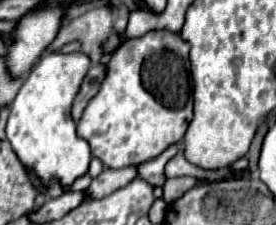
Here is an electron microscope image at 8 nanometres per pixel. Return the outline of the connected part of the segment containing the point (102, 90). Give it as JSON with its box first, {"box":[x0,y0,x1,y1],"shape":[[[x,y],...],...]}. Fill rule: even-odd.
{"box":[77,31,193,169],"shape":[[[151,31],[143,37],[127,39],[115,49],[105,67],[105,79],[77,123],[77,135],[89,143],[93,157],[101,159],[109,169],[121,169],[155,159],[169,145],[183,139],[193,117],[193,97],[189,79],[189,43],[183,41],[181,35],[171,31]]]}

